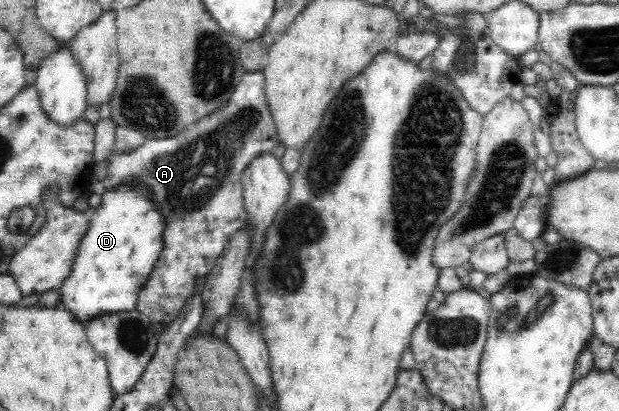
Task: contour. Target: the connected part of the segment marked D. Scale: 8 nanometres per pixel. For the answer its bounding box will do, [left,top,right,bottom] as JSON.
[58,183,163,324]

